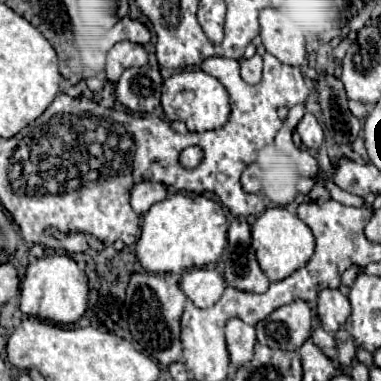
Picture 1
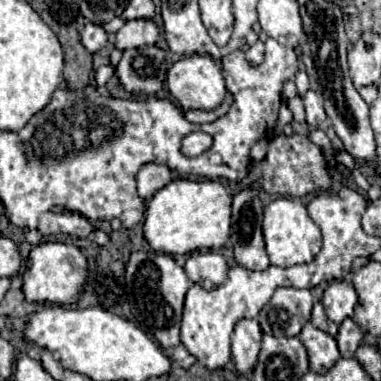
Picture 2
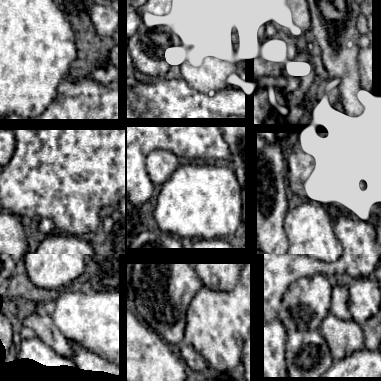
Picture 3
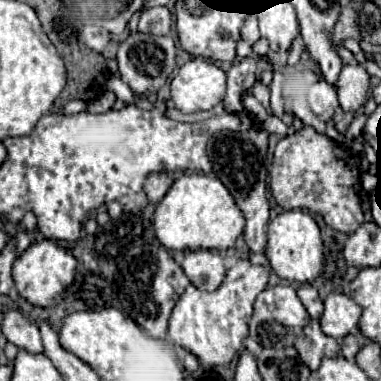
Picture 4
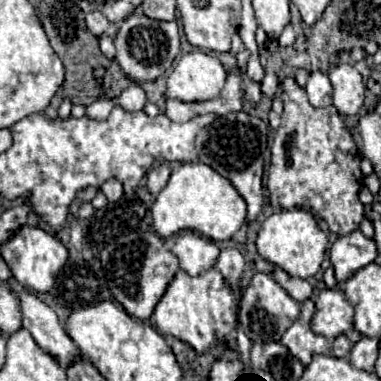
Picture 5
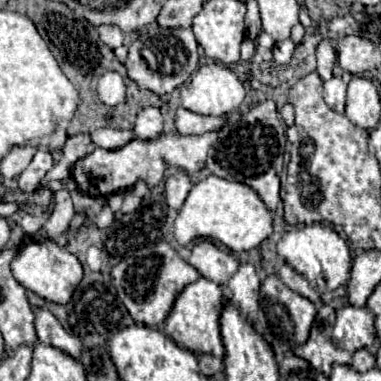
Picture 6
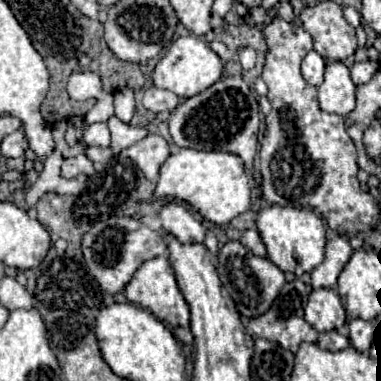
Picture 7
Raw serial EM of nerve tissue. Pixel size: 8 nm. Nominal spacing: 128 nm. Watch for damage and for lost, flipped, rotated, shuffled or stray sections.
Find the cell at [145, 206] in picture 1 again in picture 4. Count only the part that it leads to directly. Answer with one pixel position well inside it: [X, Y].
[158, 184]

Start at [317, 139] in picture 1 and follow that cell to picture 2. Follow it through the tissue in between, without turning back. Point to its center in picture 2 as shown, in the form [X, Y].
[315, 113]

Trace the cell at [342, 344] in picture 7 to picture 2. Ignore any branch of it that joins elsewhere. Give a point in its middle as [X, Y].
[350, 337]

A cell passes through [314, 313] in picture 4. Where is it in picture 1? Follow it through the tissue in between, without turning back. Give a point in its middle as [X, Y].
[325, 341]

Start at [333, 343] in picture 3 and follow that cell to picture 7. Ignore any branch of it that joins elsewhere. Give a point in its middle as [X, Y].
[285, 323]

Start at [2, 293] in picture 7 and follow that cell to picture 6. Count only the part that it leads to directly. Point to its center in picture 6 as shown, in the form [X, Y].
[48, 331]

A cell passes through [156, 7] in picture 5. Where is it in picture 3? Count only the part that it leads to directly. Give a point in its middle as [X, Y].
[163, 4]

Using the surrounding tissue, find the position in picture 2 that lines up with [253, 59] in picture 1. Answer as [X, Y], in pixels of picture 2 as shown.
[254, 47]

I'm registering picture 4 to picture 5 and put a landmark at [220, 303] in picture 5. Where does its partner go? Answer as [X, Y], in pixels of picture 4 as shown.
[229, 307]

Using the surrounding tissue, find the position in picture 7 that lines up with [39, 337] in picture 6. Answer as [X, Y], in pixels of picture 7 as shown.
[8, 310]

